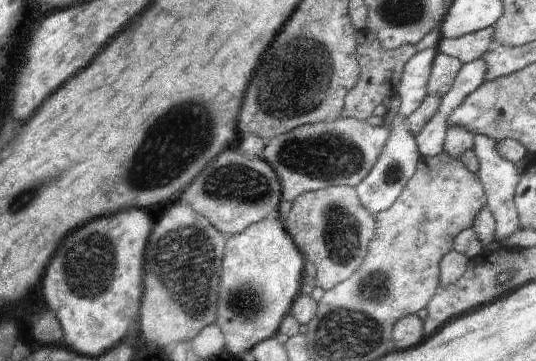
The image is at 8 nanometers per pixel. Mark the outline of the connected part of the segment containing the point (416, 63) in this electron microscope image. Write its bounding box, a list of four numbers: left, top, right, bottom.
[395,46,437,118]

